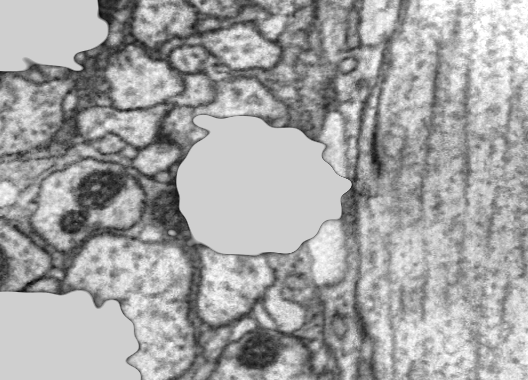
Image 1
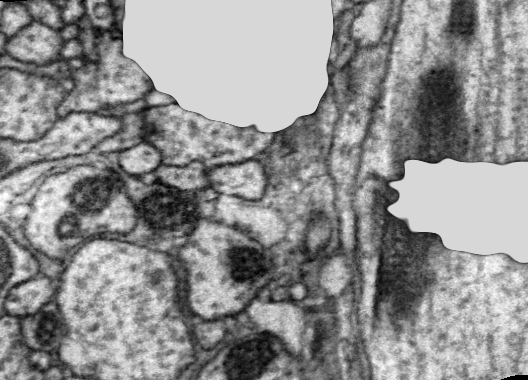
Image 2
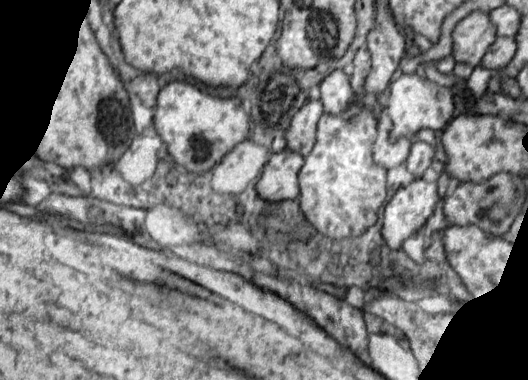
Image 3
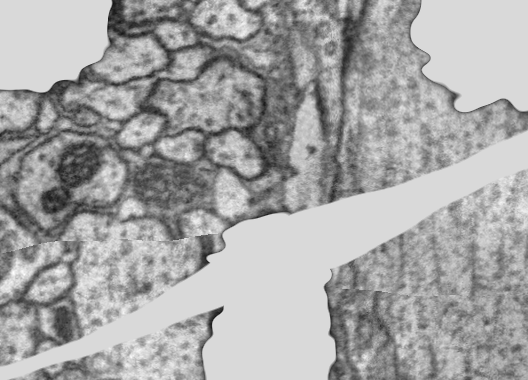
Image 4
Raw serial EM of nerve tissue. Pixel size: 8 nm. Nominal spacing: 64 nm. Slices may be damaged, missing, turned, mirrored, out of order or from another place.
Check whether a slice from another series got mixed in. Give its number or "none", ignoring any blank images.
none

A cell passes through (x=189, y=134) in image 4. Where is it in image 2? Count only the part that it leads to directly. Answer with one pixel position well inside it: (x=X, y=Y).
(x=196, y=177)

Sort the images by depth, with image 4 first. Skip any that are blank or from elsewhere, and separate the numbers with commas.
4, 1, 3, 2

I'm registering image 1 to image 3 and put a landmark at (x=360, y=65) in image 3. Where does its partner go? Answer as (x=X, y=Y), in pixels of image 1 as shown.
(x=113, y=144)

